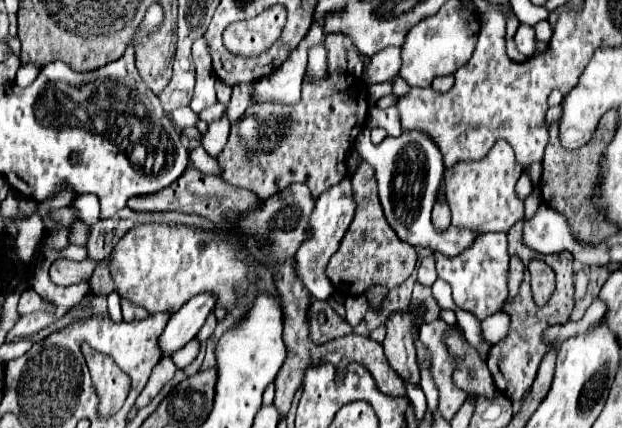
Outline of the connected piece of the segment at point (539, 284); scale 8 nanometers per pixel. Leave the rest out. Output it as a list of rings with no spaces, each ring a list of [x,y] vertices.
[[[533,259],[529,263],[531,273],[531,290],[537,305],[546,304],[555,291],[555,271],[541,259]]]

